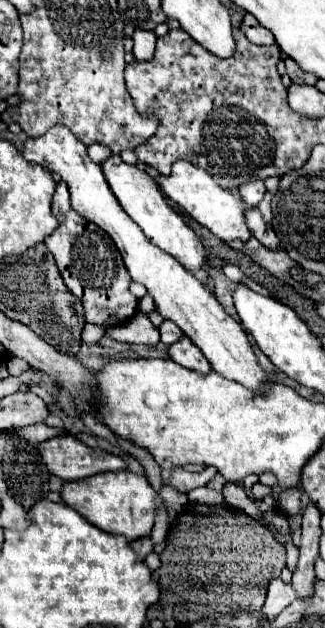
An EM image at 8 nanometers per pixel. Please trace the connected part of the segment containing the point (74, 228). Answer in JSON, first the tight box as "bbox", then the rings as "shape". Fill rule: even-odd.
{"bbox":[45,181,137,325],"shape":[[[63,181],[57,185],[53,197],[53,213],[59,219],[59,229],[45,239],[45,245],[53,253],[69,291],[83,301],[87,323],[105,325],[111,315],[115,315],[119,323],[131,319],[137,313],[137,297],[129,291],[131,277],[121,259],[121,253],[101,227],[87,221],[71,207],[69,191]]]}

